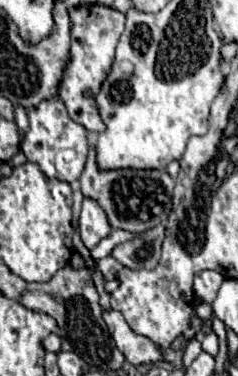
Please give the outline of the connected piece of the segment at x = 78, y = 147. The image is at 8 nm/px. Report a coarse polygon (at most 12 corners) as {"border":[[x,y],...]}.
{"border":[[59,98],[29,110],[21,140],[49,178],[77,180],[87,130]]}

